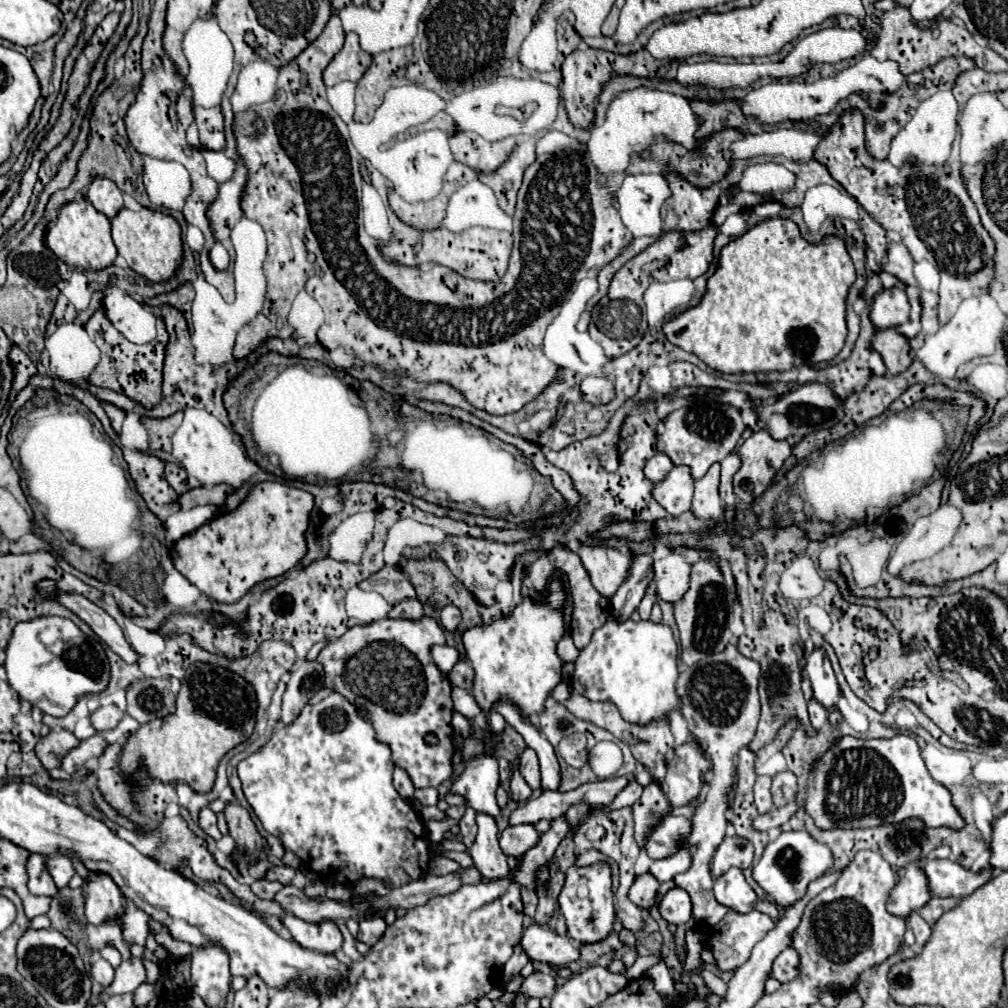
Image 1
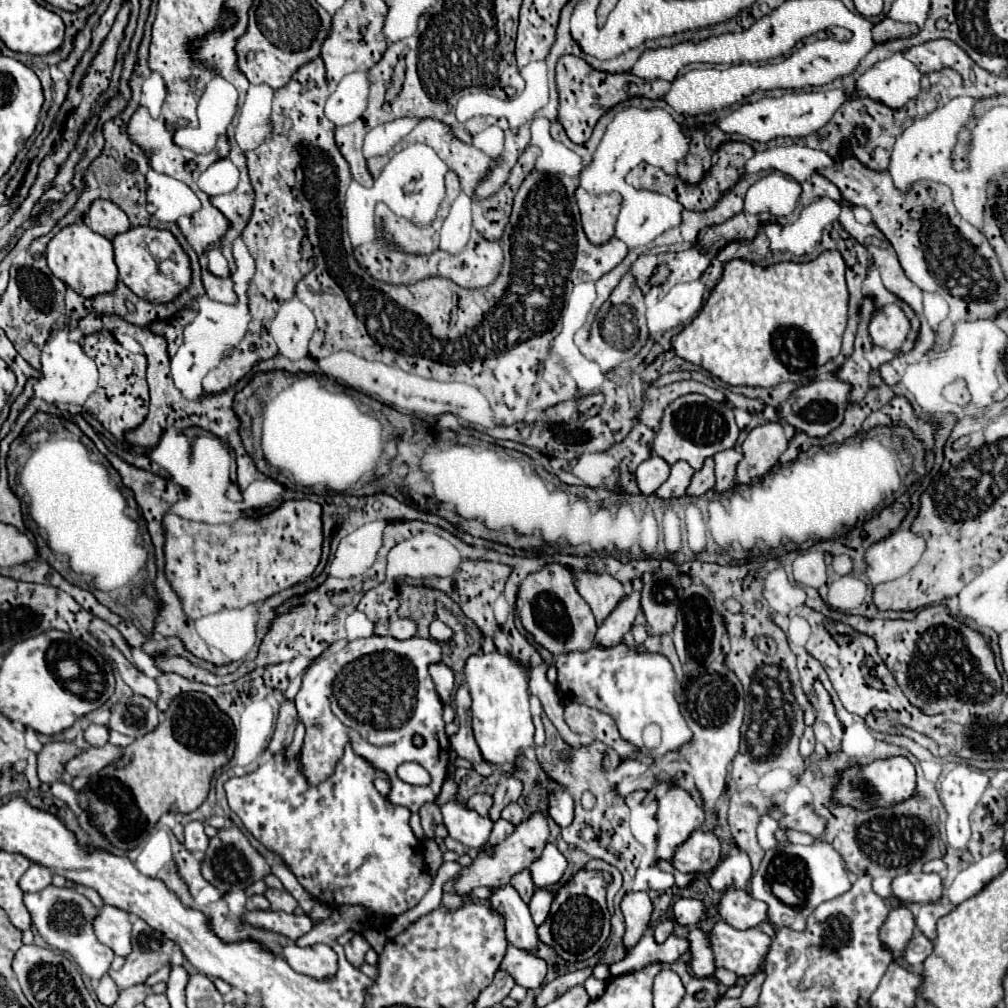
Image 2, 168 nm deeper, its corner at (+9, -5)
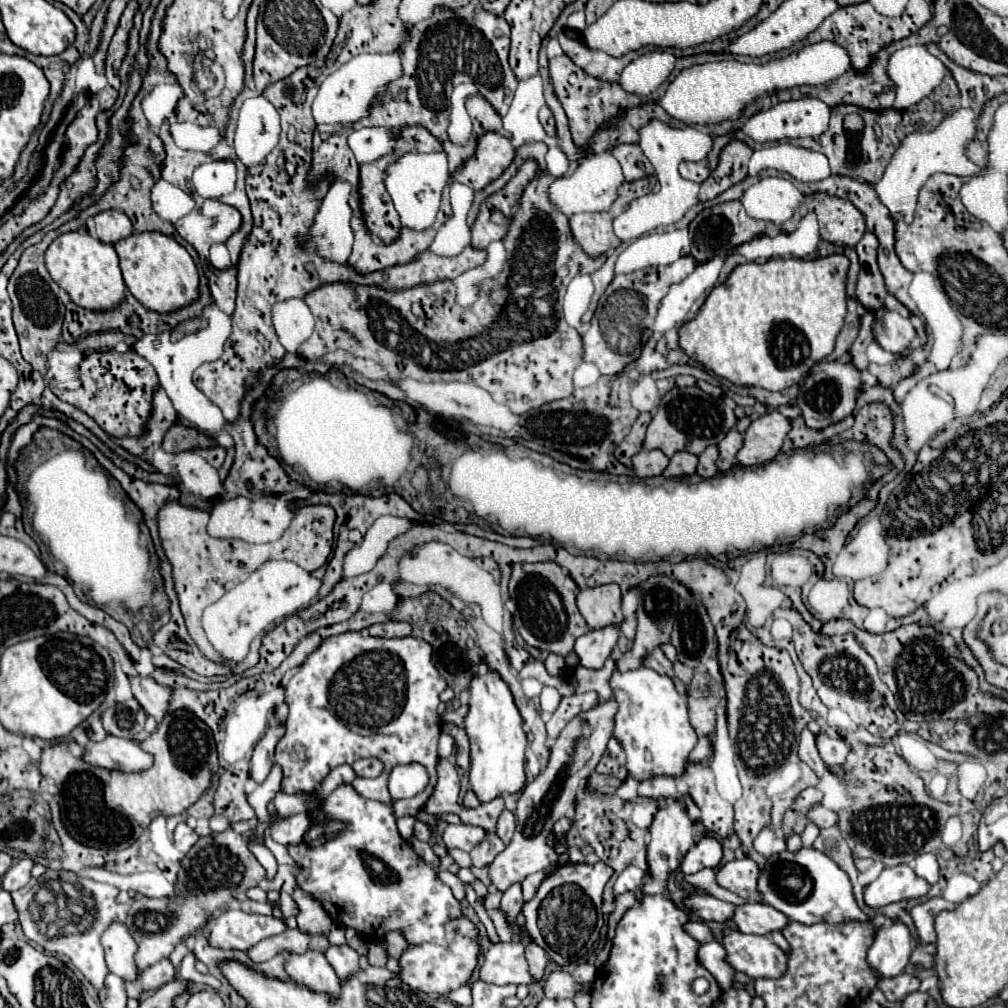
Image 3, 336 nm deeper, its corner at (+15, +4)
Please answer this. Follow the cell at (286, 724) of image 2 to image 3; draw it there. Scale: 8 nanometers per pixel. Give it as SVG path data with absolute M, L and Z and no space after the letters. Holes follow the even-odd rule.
M275 723L273 727L267 729L265 737L255 745L255 751L253 751L253 757L251 757L251 767L249 767L249 777L255 781L255 783L263 783L271 771L271 765L273 765L273 751L275 751L275 745L277 741L283 737L285 733L285 725L279 725Z

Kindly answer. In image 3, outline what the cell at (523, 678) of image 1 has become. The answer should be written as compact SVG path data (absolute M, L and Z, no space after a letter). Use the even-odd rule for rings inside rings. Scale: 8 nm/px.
M487 671L471 681L469 713L465 717L465 731L471 741L471 769L469 783L481 803L497 797L517 795L525 787L525 747L527 737L523 719L513 703L513 695L505 681L495 671Z

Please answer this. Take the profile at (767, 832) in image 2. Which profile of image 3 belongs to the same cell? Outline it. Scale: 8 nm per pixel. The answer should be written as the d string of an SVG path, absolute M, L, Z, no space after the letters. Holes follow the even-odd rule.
M765 827L757 839L753 841L755 851L759 851L765 857L771 857L773 853L781 853L785 851L785 839L775 839L775 831L771 827Z

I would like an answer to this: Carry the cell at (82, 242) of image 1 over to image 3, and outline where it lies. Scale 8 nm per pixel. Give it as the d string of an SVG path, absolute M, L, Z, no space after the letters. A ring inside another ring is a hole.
M73 231L59 235L45 253L47 271L51 279L67 291L71 301L89 311L105 311L117 309L117 305L125 299L125 283L119 269L119 257L111 245L93 239L87 231Z

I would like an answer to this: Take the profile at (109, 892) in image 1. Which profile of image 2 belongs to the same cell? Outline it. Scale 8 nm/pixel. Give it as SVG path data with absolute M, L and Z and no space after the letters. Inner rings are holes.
M103 904L93 918L93 930L97 940L107 944L115 954L127 956L131 952L131 922L127 912Z

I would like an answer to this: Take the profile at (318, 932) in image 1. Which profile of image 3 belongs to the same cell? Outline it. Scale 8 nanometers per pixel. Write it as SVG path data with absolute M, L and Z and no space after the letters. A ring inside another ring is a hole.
M309 949L303 955L289 955L285 971L293 983L305 985L305 989L313 989L313 993L329 993L329 997L337 997L341 991L339 979L321 951Z

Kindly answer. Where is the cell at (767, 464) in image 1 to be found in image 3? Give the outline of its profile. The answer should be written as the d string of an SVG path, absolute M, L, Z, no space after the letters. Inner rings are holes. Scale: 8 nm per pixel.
M779 411L765 413L763 417L755 419L745 433L743 449L737 453L739 463L759 465L771 461L779 453L789 429L791 421L783 417Z

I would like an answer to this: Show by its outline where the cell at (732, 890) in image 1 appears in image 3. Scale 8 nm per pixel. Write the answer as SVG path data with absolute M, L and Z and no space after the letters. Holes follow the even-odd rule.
M749 903L737 907L733 921L741 933L751 935L769 935L773 931L783 931L785 925L791 923L789 917L765 903Z

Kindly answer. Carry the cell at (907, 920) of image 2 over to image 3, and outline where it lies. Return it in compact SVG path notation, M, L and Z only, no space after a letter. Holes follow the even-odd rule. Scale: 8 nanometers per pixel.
M903 923L881 927L867 953L867 963L879 977L897 977L905 973L911 957L911 935Z

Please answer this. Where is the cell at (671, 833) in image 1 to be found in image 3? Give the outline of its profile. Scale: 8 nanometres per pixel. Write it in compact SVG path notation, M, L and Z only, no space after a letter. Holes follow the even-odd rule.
M703 837L685 855L685 859L681 863L681 871L685 875L691 875L691 873L697 873L705 867L715 869L721 863L721 857L723 857L723 849L721 849L719 841L713 839L713 837Z

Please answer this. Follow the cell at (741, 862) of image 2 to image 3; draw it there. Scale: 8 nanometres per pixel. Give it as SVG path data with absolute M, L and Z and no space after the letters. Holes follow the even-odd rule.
M749 857L745 859L735 859L731 863L725 863L719 871L717 871L717 883L733 893L737 893L739 897L745 899L755 899L759 895L757 891L757 879L759 879L759 867L755 861L751 861Z

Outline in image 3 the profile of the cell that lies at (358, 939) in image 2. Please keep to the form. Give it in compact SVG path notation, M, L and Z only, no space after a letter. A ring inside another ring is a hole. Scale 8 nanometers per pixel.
M347 945L329 947L325 951L325 957L327 957L329 965L335 969L335 973L337 973L341 983L345 983L347 977L351 977L353 973L359 971L359 955Z

